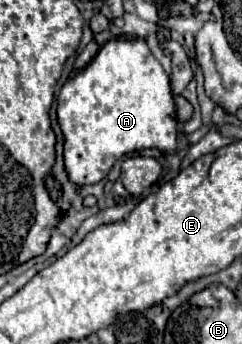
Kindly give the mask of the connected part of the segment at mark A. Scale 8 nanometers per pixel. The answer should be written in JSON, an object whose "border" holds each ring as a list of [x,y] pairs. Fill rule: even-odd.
{"border":[[[110,40],[84,72],[78,72],[62,86],[58,96],[58,122],[66,138],[64,164],[70,180],[76,184],[100,182],[116,160],[144,148],[158,148],[166,156],[172,156],[176,152],[176,104],[172,98],[170,74],[152,56],[144,40]]]}

